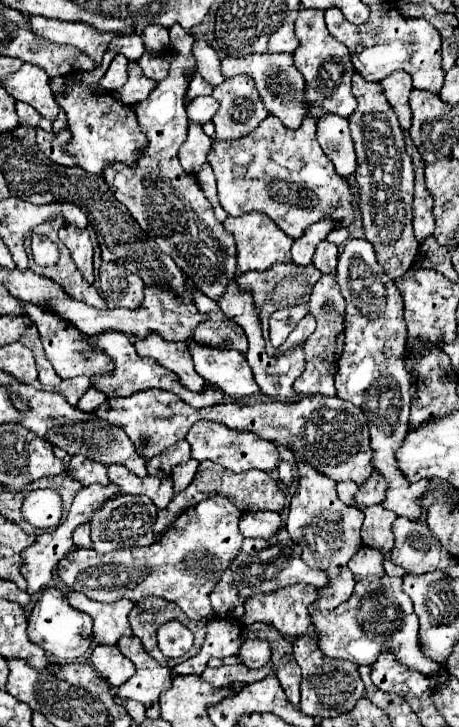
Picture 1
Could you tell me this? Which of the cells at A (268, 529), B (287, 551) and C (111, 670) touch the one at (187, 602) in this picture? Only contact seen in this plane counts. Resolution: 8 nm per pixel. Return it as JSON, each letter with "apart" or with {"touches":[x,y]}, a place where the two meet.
{"A":{"touches":[238,526]},"B":{"touches":[220,578]},"C":"apart"}

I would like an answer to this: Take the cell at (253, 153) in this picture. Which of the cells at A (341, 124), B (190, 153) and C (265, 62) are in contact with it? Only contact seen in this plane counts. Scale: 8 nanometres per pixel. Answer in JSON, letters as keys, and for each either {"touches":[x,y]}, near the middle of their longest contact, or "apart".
{"A":{"touches":[324,153]},"B":{"touches":[209,150]},"C":{"touches":[284,125]}}

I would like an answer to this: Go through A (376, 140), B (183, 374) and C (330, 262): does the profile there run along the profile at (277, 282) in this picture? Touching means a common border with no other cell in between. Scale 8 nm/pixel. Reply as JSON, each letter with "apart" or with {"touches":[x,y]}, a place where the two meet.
{"A":"apart","B":"apart","C":{"touches":[317,268]}}

